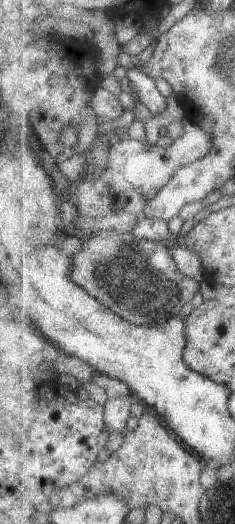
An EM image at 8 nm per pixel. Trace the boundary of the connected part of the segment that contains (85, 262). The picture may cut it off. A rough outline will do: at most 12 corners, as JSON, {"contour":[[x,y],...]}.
{"contour":[[81,237],[72,278],[136,325],[164,325],[201,282],[165,243]]}

